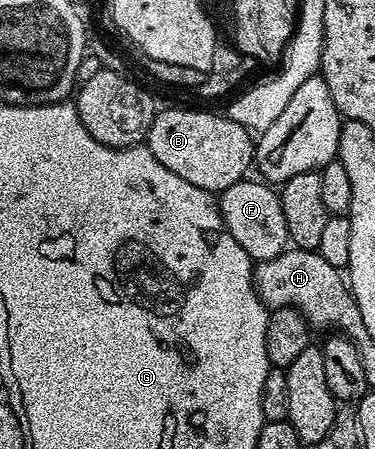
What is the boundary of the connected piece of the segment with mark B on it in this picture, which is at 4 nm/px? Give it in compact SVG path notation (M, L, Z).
M166 108L155 111L154 121L144 141L145 147L172 174L180 174L184 182L200 186L200 190L221 194L237 180L243 179L254 164L255 137L250 129L240 126L225 114L201 112L198 108Z

